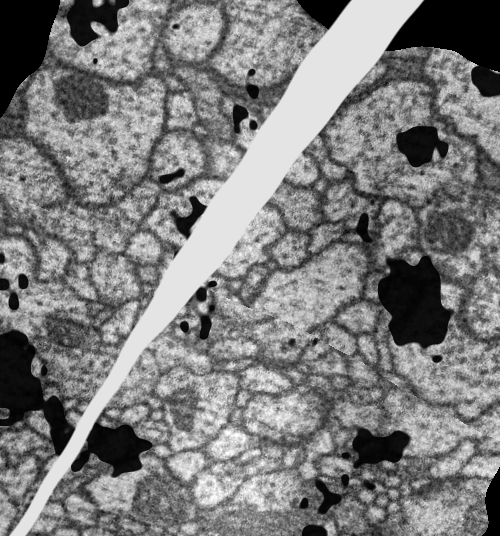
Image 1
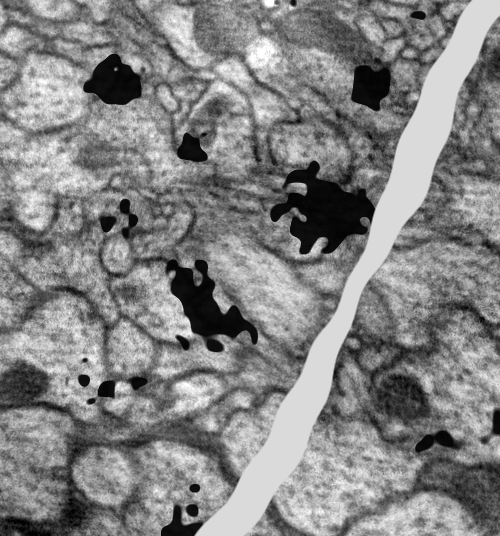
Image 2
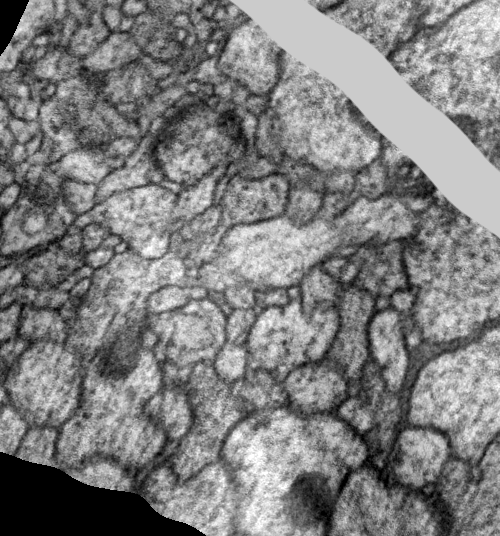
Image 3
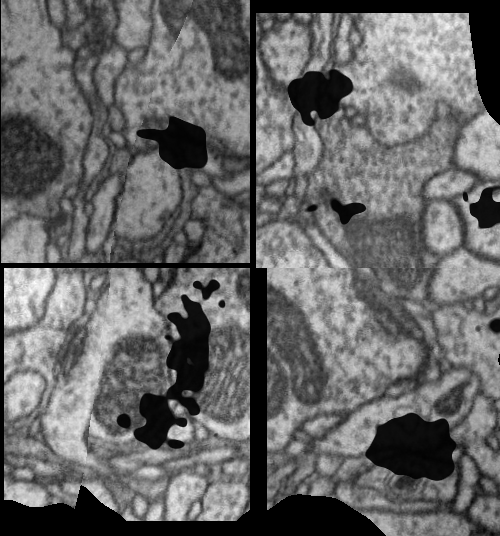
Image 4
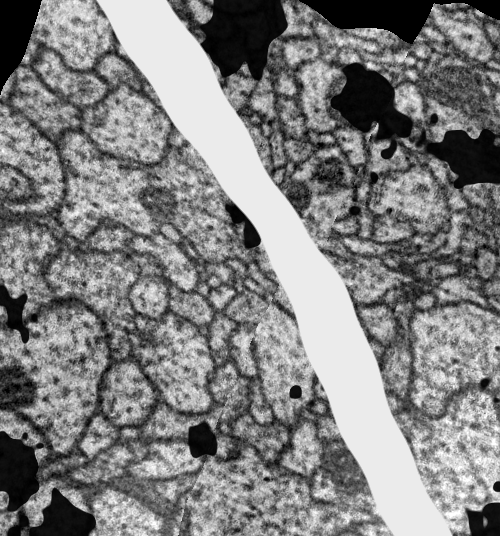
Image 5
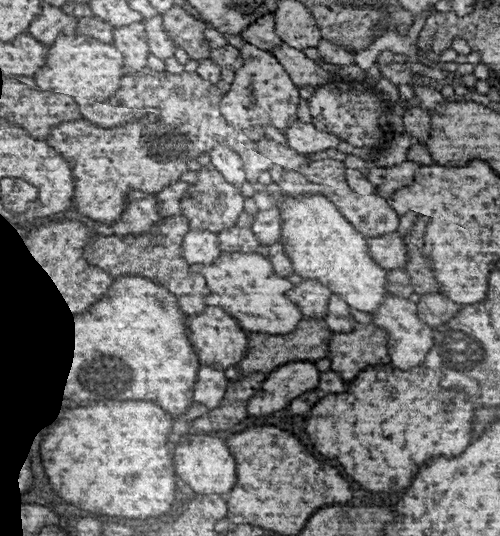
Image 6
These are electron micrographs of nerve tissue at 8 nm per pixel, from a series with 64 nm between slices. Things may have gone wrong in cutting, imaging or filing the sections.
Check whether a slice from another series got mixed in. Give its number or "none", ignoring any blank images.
4

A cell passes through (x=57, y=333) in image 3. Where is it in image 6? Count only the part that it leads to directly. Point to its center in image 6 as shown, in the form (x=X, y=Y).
(x=132, y=41)

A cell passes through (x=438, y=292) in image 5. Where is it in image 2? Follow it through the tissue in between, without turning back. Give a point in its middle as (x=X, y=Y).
(x=409, y=232)

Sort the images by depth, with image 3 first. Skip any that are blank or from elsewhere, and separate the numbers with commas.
3, 6, 1, 2, 5

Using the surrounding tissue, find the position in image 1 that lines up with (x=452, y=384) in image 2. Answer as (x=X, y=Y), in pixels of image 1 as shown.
(x=498, y=261)

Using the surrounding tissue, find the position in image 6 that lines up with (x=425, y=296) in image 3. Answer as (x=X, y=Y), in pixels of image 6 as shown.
(x=341, y=400)

